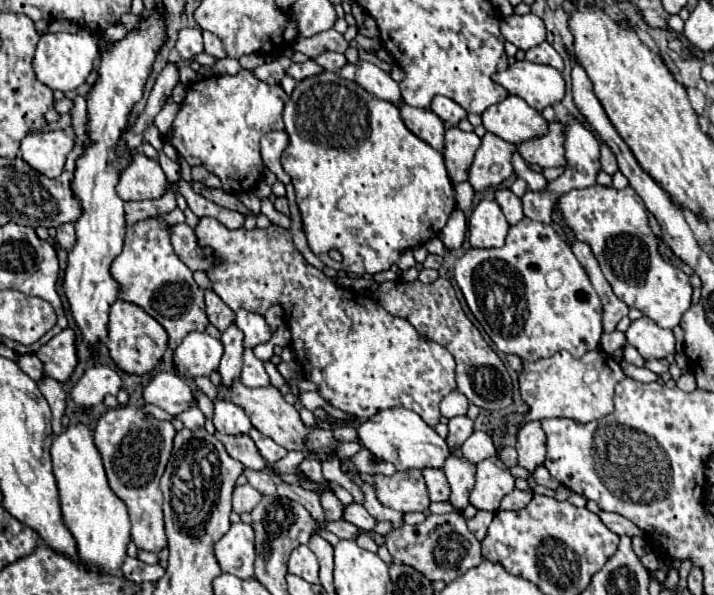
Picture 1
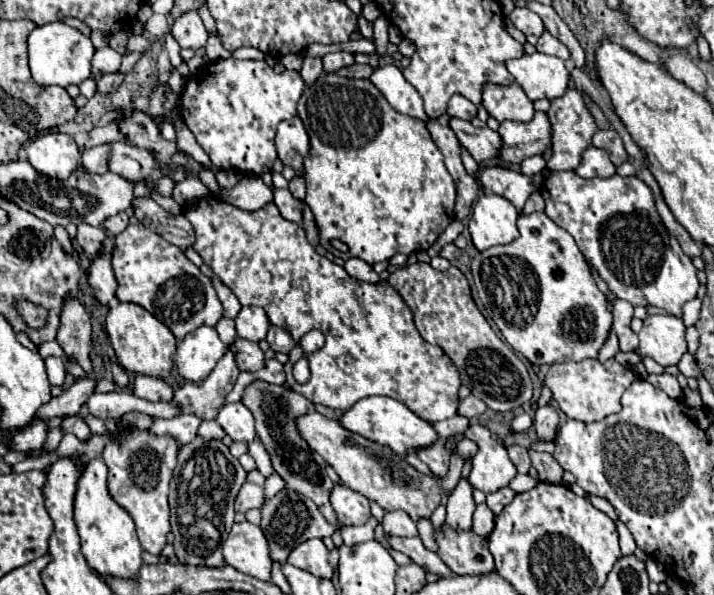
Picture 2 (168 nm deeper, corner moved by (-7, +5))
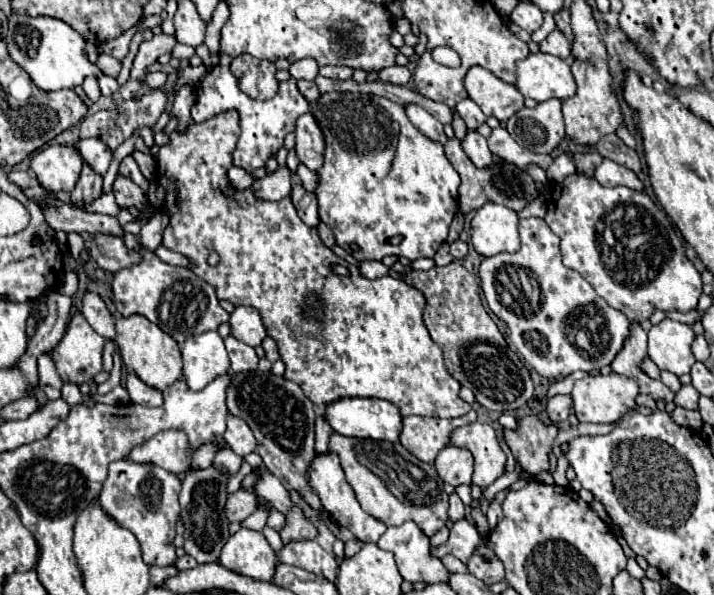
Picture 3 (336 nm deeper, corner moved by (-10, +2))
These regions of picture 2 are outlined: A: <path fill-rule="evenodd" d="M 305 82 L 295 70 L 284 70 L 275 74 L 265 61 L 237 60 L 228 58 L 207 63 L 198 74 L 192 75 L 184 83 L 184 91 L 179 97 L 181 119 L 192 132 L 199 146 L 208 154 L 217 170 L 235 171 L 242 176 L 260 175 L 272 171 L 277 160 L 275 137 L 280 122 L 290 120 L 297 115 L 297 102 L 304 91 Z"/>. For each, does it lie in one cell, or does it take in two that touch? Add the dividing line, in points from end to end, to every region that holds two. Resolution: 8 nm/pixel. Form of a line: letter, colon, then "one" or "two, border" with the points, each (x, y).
A: one

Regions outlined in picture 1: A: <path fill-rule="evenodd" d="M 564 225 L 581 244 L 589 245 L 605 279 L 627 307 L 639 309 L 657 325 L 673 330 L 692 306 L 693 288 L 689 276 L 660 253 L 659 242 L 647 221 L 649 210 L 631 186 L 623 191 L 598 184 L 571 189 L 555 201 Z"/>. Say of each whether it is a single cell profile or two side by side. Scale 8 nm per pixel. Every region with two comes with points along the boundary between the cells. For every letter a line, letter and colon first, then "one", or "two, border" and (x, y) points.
A: one

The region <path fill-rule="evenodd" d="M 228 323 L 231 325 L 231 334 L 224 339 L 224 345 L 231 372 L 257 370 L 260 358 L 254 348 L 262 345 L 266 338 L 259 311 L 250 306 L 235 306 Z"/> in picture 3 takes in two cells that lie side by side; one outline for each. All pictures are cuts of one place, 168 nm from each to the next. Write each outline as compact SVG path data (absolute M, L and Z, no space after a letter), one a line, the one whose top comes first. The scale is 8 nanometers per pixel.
M235 306L229 316L231 334L250 347L262 345L266 338L265 326L259 311L250 306Z
M229 335L224 339L224 345L230 359L231 372L241 373L257 370L260 358L257 357L254 347L246 345L233 335Z

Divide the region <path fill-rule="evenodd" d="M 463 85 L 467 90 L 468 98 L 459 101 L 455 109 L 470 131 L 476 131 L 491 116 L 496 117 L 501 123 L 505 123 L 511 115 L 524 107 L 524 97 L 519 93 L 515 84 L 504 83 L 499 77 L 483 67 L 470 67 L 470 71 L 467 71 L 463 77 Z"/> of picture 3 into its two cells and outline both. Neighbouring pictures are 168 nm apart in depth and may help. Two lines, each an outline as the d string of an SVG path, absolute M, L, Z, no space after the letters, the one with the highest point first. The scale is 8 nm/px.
M470 67L470 71L463 77L463 85L468 98L479 105L487 118L493 116L505 123L511 115L524 107L524 97L515 84L504 83L483 67Z
M471 98L462 99L455 106L457 114L462 117L467 129L470 131L476 131L479 126L483 125L487 121L487 116L475 101Z

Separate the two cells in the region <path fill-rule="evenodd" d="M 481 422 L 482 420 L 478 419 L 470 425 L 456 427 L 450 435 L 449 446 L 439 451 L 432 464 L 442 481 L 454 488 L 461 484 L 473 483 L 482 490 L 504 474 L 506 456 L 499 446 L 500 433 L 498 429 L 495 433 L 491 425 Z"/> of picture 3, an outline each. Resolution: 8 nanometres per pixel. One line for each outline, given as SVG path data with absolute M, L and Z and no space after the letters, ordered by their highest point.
M482 420L456 427L450 435L449 445L470 451L474 459L472 483L481 490L504 474L506 456L499 446L499 431Z
M449 445L439 451L435 462L437 474L442 481L452 487L472 483L474 459L470 451Z

